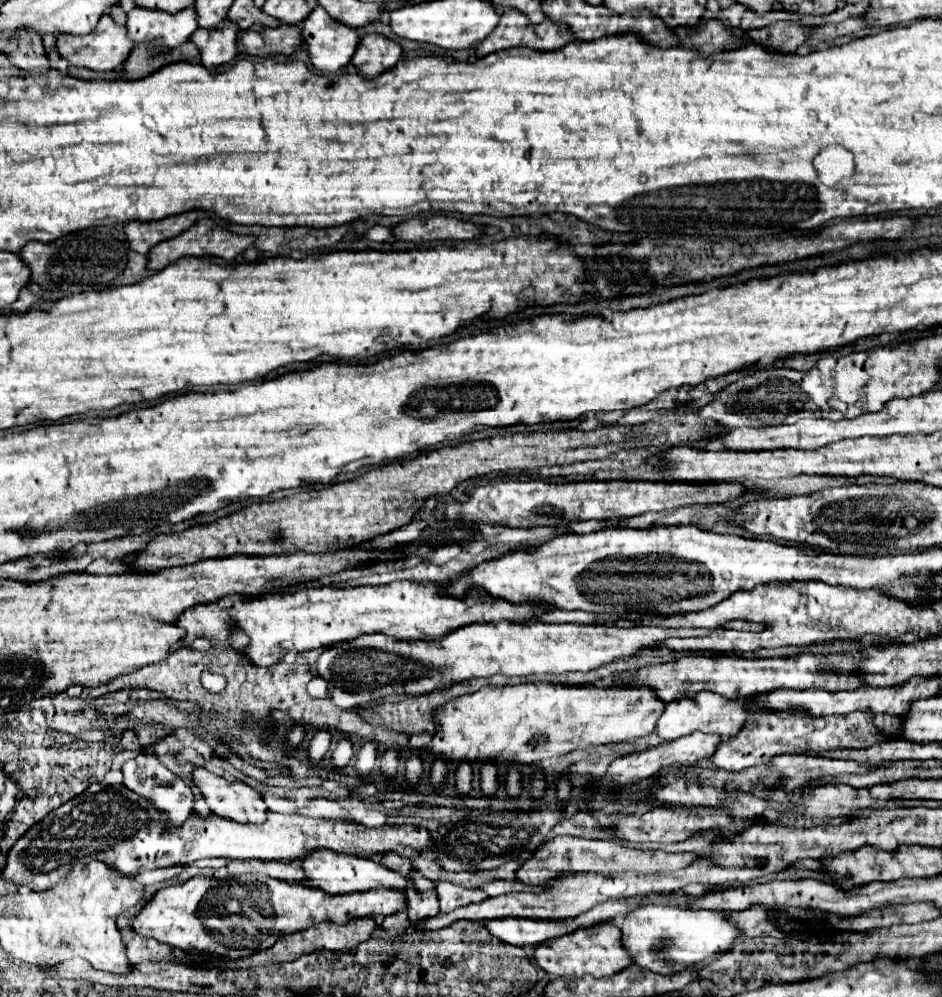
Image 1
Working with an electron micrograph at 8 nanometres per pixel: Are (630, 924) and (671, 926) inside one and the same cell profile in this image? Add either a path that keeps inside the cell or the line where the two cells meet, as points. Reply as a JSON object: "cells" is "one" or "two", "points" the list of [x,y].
{"cells":"one","points":[[656,925]]}

